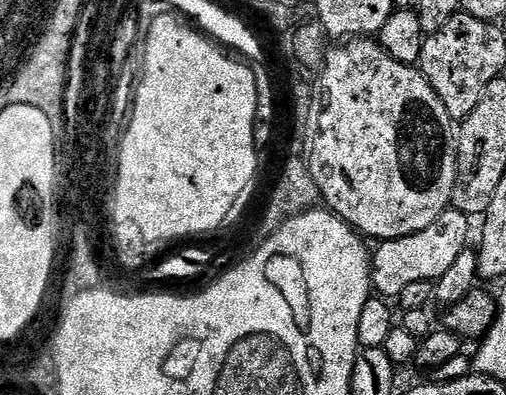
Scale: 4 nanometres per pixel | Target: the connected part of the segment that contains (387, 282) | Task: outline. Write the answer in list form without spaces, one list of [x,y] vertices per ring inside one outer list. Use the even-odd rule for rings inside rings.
[[[450,210],[427,230],[401,239],[382,241],[373,256],[372,281],[376,291],[378,288],[380,295],[397,298],[414,282],[439,281],[455,264],[455,260],[470,247],[469,220],[466,213]]]

